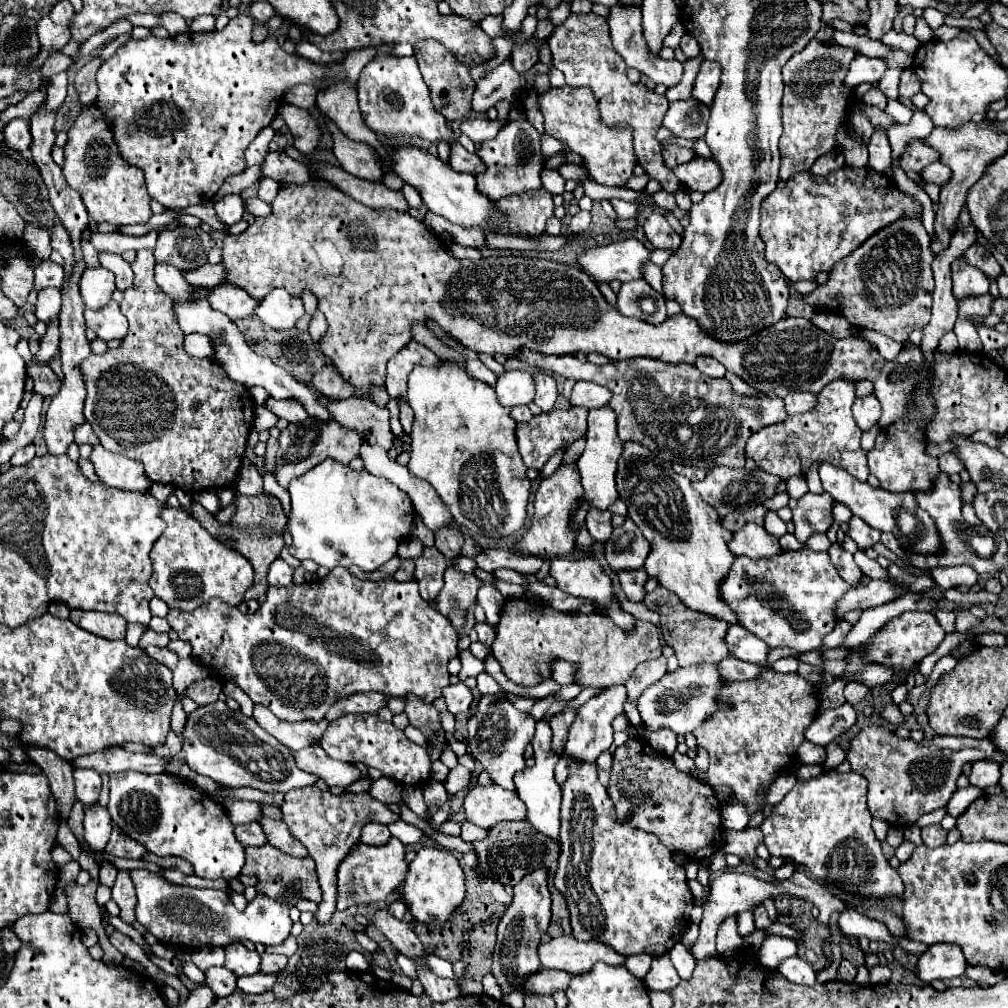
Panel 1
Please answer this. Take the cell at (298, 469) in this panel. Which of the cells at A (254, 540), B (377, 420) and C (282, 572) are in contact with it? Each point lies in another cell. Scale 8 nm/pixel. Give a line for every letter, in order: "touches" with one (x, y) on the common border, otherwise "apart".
A: apart
B: touches (351, 429)
C: apart

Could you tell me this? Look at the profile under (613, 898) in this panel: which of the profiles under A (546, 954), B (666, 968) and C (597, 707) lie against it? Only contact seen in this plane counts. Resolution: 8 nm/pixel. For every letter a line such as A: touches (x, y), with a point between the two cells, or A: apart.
A: touches (602, 943)
B: touches (660, 955)
C: touches (570, 769)

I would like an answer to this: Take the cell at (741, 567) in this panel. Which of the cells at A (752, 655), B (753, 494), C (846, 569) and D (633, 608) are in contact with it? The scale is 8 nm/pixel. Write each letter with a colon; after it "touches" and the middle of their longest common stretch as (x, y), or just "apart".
A: touches (755, 635)
B: apart
C: touches (837, 571)
D: apart

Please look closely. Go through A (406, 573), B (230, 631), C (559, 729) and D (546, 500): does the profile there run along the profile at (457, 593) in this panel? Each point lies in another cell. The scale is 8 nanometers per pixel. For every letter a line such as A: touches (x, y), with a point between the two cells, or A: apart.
A: apart
B: touches (439, 611)
C: apart
D: apart

